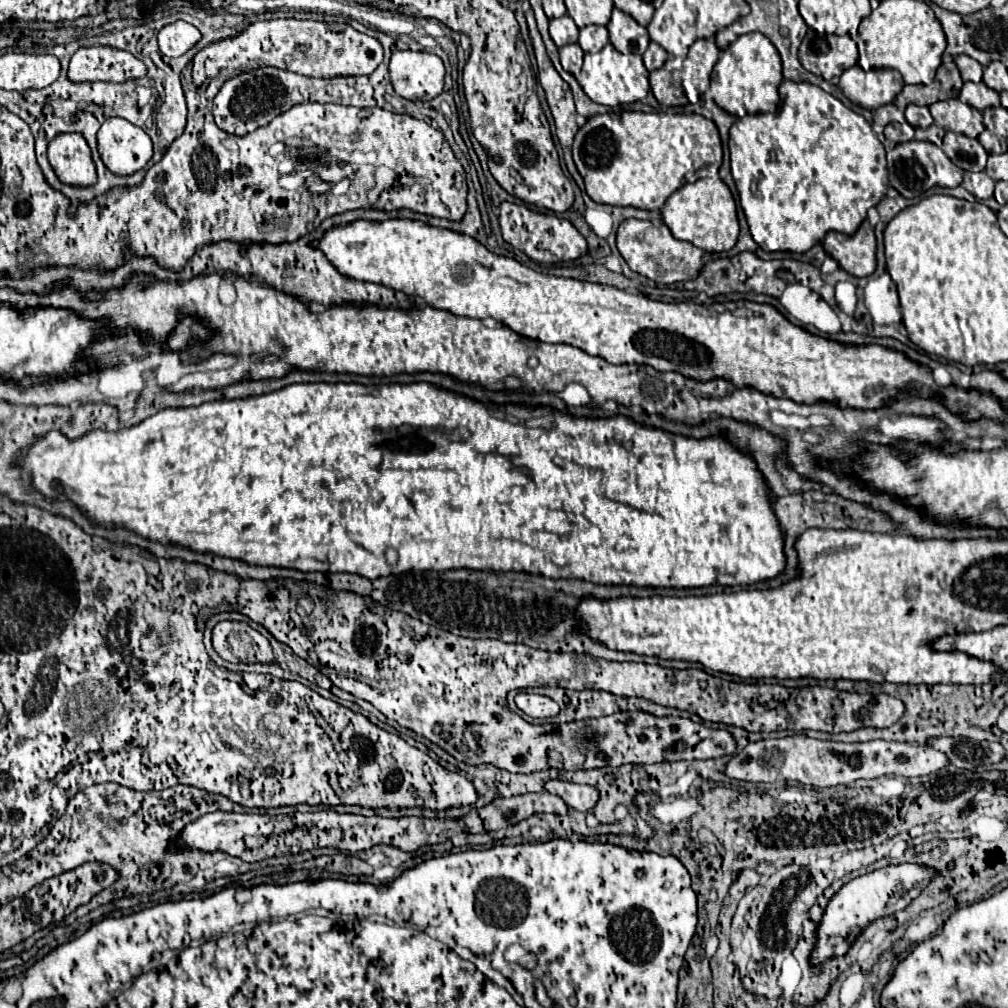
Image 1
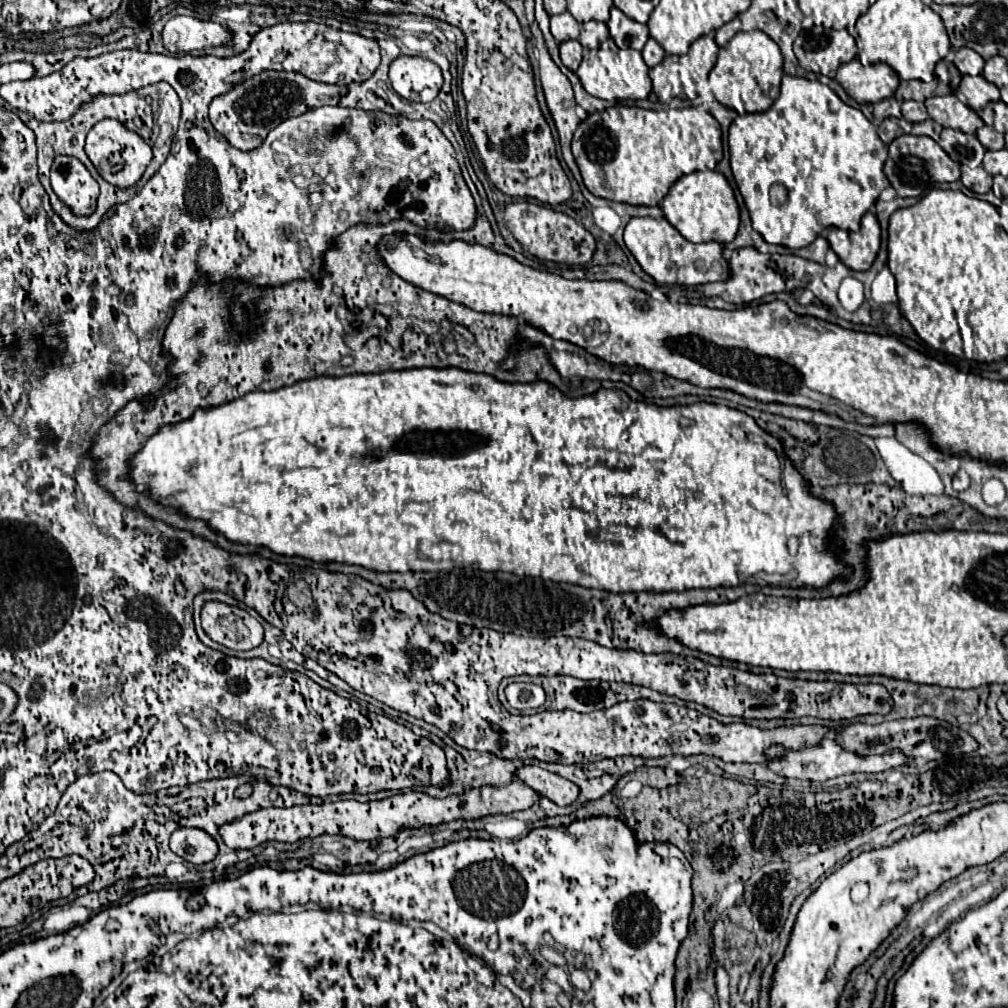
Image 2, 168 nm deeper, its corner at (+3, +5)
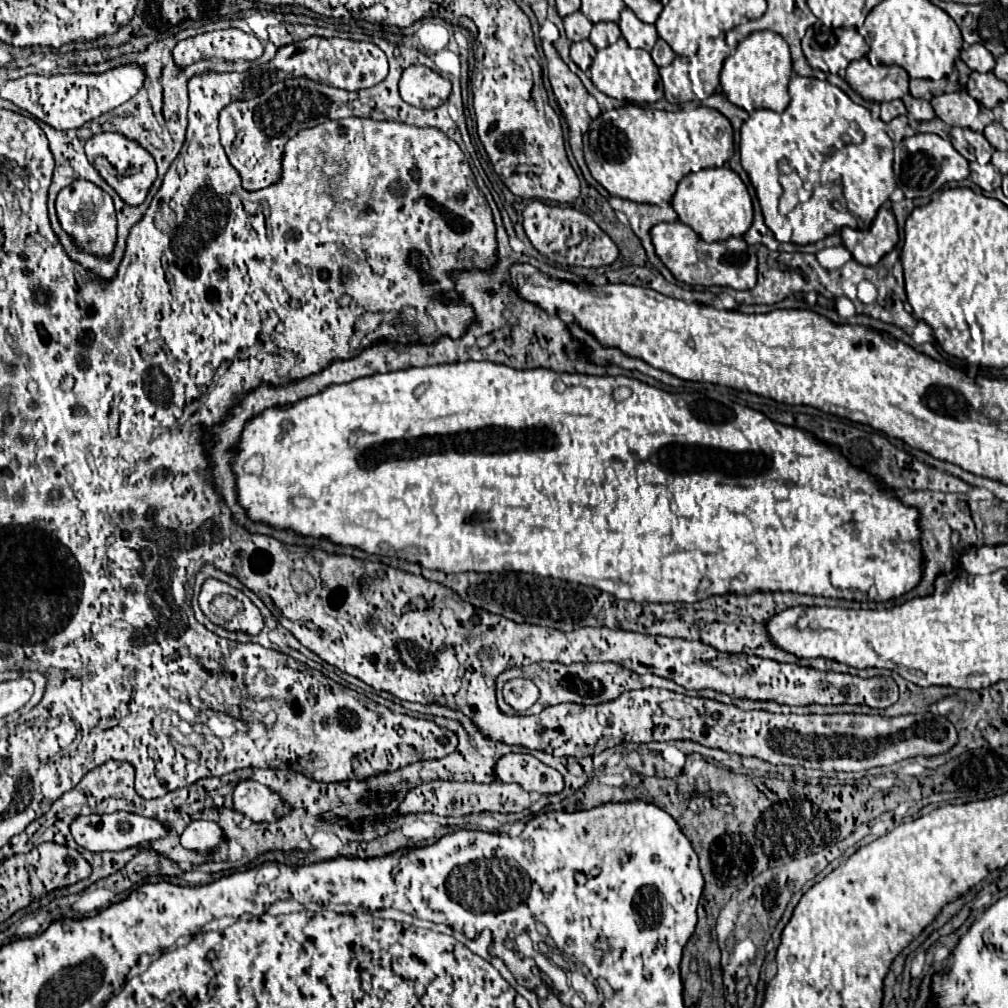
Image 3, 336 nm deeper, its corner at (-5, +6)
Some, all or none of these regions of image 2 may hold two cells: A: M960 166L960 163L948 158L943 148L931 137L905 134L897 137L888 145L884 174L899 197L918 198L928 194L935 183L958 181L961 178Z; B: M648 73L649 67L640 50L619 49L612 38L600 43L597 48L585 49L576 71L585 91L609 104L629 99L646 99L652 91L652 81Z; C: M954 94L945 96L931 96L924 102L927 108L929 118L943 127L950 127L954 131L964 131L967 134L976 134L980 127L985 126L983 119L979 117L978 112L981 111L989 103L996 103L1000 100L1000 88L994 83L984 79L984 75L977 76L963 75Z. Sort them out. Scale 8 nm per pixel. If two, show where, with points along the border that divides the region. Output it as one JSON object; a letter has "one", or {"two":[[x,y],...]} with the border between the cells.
{"A":"one","B":"one","C":{"two":[[953,94],[965,103],[977,112]]}}

